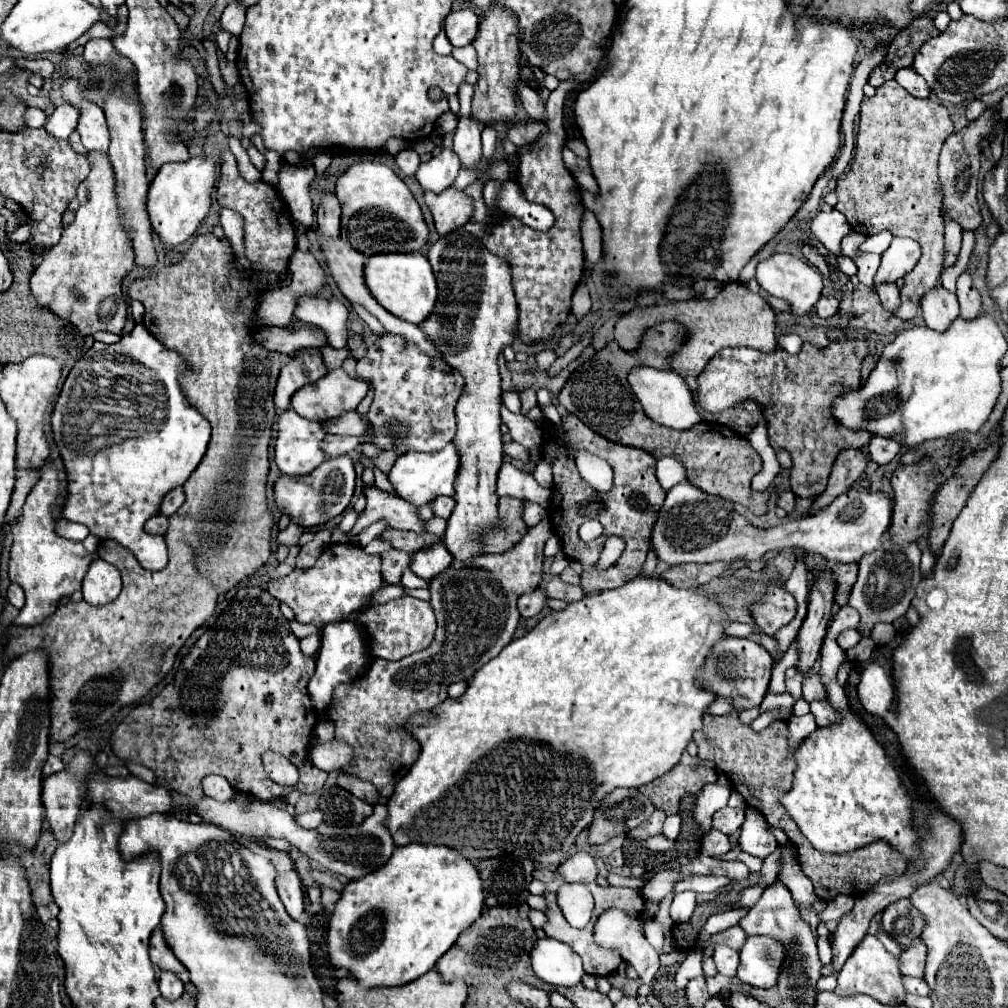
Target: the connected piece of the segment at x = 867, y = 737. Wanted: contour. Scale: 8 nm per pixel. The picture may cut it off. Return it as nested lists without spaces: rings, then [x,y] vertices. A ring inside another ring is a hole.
[[[846,605],[834,615],[828,627],[820,653],[820,677],[828,691],[828,701],[842,711],[842,721],[832,727],[816,729],[804,739],[802,747],[794,753],[798,761],[794,785],[780,803],[818,851],[848,853],[870,845],[876,839],[884,839],[904,853],[910,865],[918,857],[918,837],[914,835],[910,821],[912,799],[900,785],[896,769],[886,761],[886,753],[880,743],[856,715],[850,715],[846,693],[836,681],[836,671],[846,661],[846,653],[838,647],[836,637],[844,629],[858,629],[858,625],[860,615],[856,609]]]

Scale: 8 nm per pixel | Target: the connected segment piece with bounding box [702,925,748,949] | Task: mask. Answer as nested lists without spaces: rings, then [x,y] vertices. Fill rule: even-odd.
[[[734,925],[722,933],[716,933],[714,937],[706,939],[702,943],[702,947],[708,947],[708,945],[718,945],[718,943],[724,943],[724,945],[730,945],[732,949],[742,949],[742,945],[746,943],[746,931],[740,927],[740,925]]]

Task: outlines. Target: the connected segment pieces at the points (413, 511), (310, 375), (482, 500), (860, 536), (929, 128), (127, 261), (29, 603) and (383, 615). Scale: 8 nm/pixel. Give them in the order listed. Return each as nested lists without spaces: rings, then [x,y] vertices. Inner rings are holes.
[[[368,487],[364,489],[364,493],[366,493],[368,503],[366,503],[364,513],[358,517],[356,525],[348,533],[348,541],[352,541],[364,527],[372,525],[378,519],[386,519],[392,529],[416,531],[416,533],[424,531],[426,521],[418,515],[418,509],[412,507],[412,503],[404,503],[404,499],[384,493],[376,487]]]
[[[308,349],[300,351],[300,355],[294,357],[294,361],[280,371],[276,393],[274,393],[274,405],[278,409],[288,409],[292,395],[300,387],[318,381],[326,373],[328,371],[324,367],[320,351],[308,351]]]
[[[464,231],[442,235],[428,249],[428,261],[438,281],[440,299],[432,315],[420,329],[436,343],[448,365],[456,367],[466,381],[464,395],[456,405],[458,431],[454,443],[462,463],[456,479],[456,509],[448,519],[444,545],[454,559],[468,561],[484,555],[484,541],[498,531],[498,495],[496,477],[502,465],[502,433],[500,433],[500,375],[496,359],[504,347],[516,339],[518,305],[510,283],[510,267],[484,245],[474,245]]]
[[[686,481],[668,491],[654,525],[652,547],[656,555],[670,567],[682,563],[710,563],[716,559],[752,561],[762,559],[770,549],[788,547],[800,547],[806,553],[818,553],[828,561],[858,563],[864,555],[870,555],[870,551],[882,547],[882,535],[890,527],[890,517],[892,505],[884,493],[850,489],[816,515],[784,521],[772,529],[758,529],[736,511],[730,517],[730,503],[726,499],[708,495]]]
[[[896,81],[876,89],[874,97],[862,99],[856,157],[852,169],[836,183],[836,209],[846,215],[854,231],[874,235],[882,229],[892,235],[912,237],[922,247],[918,265],[904,277],[900,307],[896,317],[912,321],[918,315],[920,297],[936,285],[944,267],[944,225],[942,225],[942,187],[938,179],[938,155],[954,123],[948,109],[930,99],[916,99]]]
[[[90,151],[88,161],[90,161],[90,175],[78,187],[76,199],[80,207],[76,209],[74,223],[64,227],[58,245],[44,251],[30,279],[30,287],[40,305],[50,307],[58,317],[74,323],[82,335],[92,335],[94,331],[100,331],[100,329],[120,333],[126,321],[126,303],[122,299],[122,279],[134,265],[134,251],[130,243],[130,233],[122,225],[122,215],[120,215],[118,195],[116,195],[116,179],[114,179],[114,169],[108,159],[108,153]]]
[[[46,461],[36,471],[40,479],[28,493],[20,517],[16,517],[10,523],[14,543],[10,549],[8,573],[10,573],[10,581],[18,583],[26,593],[26,605],[20,609],[20,615],[14,619],[14,623],[24,627],[42,623],[48,615],[52,615],[52,611],[56,611],[58,601],[64,595],[72,595],[74,591],[78,591],[82,587],[82,579],[88,567],[94,561],[94,555],[84,549],[82,541],[72,541],[56,533],[56,517],[52,513],[60,489],[56,467]]]
[[[410,595],[362,611],[358,615],[358,623],[368,633],[370,653],[374,657],[382,657],[388,661],[398,661],[410,653],[422,651],[432,643],[434,631],[436,631],[436,617],[434,617],[432,605]]]

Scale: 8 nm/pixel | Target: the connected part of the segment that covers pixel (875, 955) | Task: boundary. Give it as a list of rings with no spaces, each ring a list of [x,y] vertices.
[[[868,935],[850,955],[850,959],[844,963],[840,975],[838,975],[838,985],[836,993],[838,995],[870,995],[872,999],[884,1003],[884,1005],[902,1005],[906,999],[906,989],[902,985],[902,971],[900,971],[900,959],[886,951],[886,947],[872,935]]]

